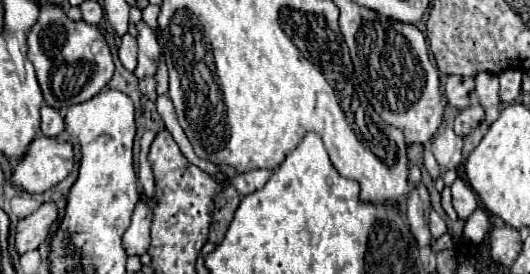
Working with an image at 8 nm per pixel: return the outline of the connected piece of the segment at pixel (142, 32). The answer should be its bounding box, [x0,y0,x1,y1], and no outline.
[135,20,161,80]

